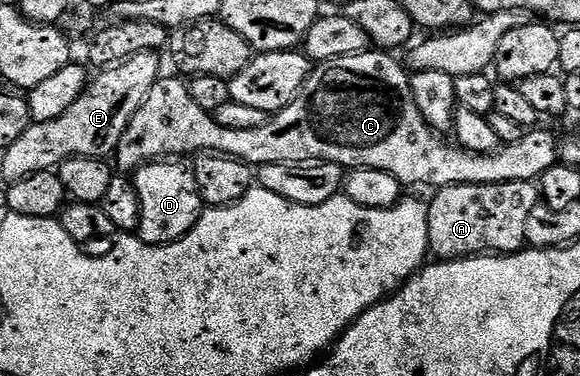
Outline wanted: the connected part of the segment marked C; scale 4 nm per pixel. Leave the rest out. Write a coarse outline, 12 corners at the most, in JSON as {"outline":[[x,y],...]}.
{"outline":[[388,51],[317,64],[258,129],[161,76],[115,168],[220,153],[401,186],[536,183],[558,137],[447,145]]}

